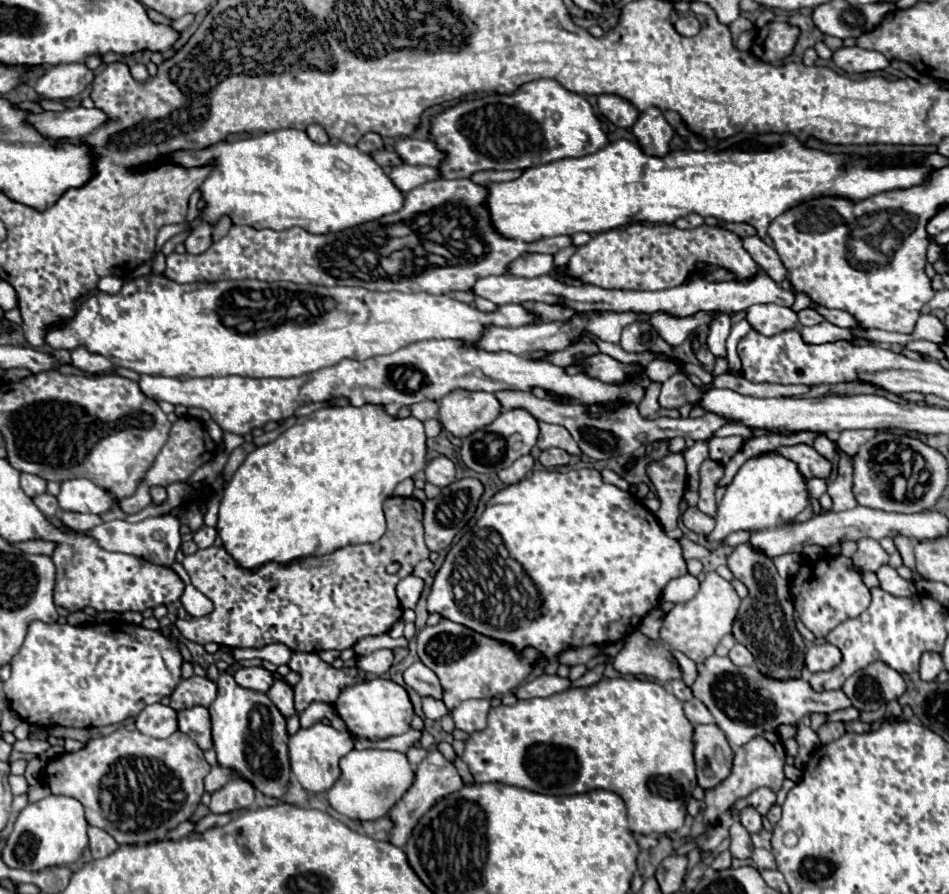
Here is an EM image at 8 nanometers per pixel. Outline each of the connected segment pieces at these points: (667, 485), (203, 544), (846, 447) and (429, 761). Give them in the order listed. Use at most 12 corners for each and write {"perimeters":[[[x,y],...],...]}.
{"perimeters":[[[672,453],[648,465],[662,503],[656,513],[666,531],[676,529],[686,489],[686,463]],[[200,527],[194,541],[200,549],[214,545],[216,531]],[[844,431],[836,441],[848,457],[854,457],[876,431]],[[430,749],[416,783],[390,811],[390,843],[408,833],[444,795],[460,791],[454,763]]]}

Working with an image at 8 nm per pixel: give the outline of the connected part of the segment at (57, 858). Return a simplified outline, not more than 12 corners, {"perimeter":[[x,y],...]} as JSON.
{"perimeter":[[48,795],[16,817],[8,867],[74,863],[88,845],[78,799]]}

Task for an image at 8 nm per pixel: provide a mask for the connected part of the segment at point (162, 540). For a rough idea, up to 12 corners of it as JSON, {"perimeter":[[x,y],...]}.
{"perimeter":[[178,515],[108,521],[84,535],[106,551],[172,565]]}

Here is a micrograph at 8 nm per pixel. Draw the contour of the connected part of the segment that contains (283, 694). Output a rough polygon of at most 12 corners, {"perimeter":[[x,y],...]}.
{"perimeter":[[282,679],[268,689],[270,701],[282,715],[294,711],[294,691]]}

